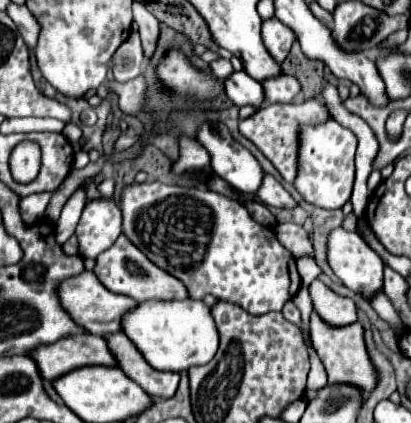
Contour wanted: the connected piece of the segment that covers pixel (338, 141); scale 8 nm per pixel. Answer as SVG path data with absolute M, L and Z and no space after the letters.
M332 118L326 124L302 128L300 172L294 182L296 190L304 196L306 202L316 204L320 208L330 208L330 210L342 208L352 194L354 152L356 152L356 136Z

